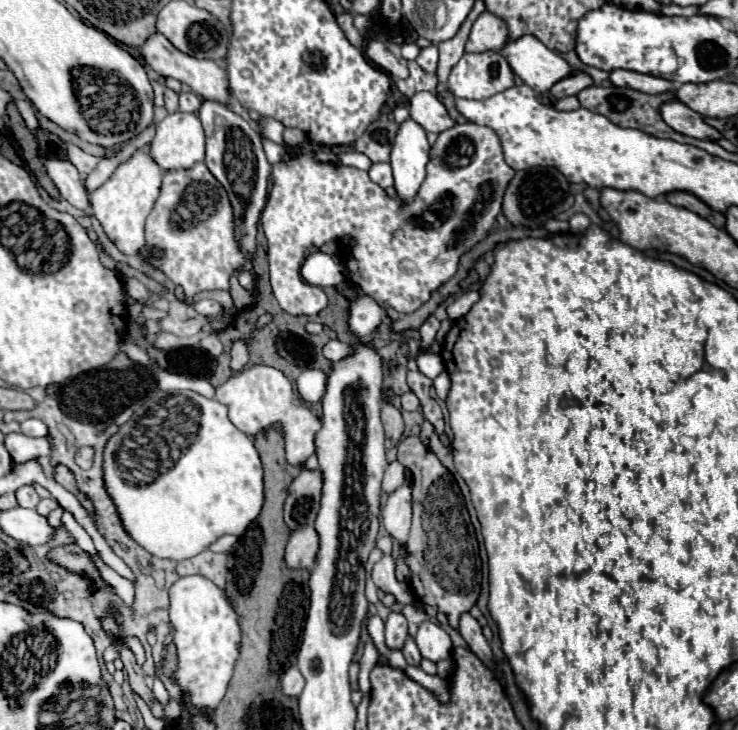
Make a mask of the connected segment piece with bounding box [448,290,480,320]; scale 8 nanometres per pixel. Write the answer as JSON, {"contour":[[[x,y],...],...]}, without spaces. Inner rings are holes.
{"contour":[[[472,290],[472,292],[462,294],[460,298],[456,298],[456,300],[448,306],[448,316],[450,316],[452,320],[464,318],[478,300],[480,300],[480,290]]]}

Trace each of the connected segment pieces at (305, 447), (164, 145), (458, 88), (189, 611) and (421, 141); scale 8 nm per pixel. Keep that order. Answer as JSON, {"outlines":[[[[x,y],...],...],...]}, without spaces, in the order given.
{"outlines":[[[[270,366],[246,368],[240,374],[234,374],[226,384],[216,388],[216,400],[228,406],[228,416],[232,424],[248,436],[254,436],[270,428],[272,424],[282,424],[286,458],[290,464],[304,464],[316,452],[314,438],[322,428],[322,422],[304,404],[296,400],[290,380],[280,370]]],[[[184,112],[168,114],[158,122],[148,154],[162,170],[182,170],[204,160],[204,132],[200,120]]],[[[498,52],[464,54],[448,78],[450,92],[456,98],[484,100],[514,86],[514,72],[508,60]]],[[[182,576],[170,588],[170,622],[174,626],[174,644],[178,648],[176,684],[190,694],[190,702],[200,712],[212,712],[232,678],[232,668],[240,650],[240,626],[234,608],[206,576]]],[[[412,118],[404,120],[398,126],[390,154],[398,198],[406,202],[414,200],[414,196],[418,194],[418,186],[426,178],[428,160],[430,160],[430,144],[426,130]]]]}

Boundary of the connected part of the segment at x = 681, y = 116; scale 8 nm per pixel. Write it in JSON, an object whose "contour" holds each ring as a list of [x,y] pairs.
{"contour":[[[680,100],[664,102],[664,104],[660,104],[658,110],[660,110],[662,120],[680,134],[686,134],[686,136],[692,136],[692,138],[702,138],[702,140],[718,140],[720,138],[720,132],[710,128],[702,120],[700,114],[692,112]]]}

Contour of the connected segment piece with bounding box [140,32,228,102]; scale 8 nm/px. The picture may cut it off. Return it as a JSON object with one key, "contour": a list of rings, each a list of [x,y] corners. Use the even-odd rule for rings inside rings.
{"contour":[[[154,32],[142,46],[140,46],[140,54],[146,62],[146,66],[150,66],[154,72],[158,72],[164,78],[176,78],[182,84],[188,84],[198,96],[206,98],[206,100],[218,100],[218,102],[226,102],[228,100],[228,78],[226,72],[220,64],[216,64],[214,60],[200,60],[188,54],[182,54],[178,48],[174,48],[168,38],[164,38],[160,32]]]}

